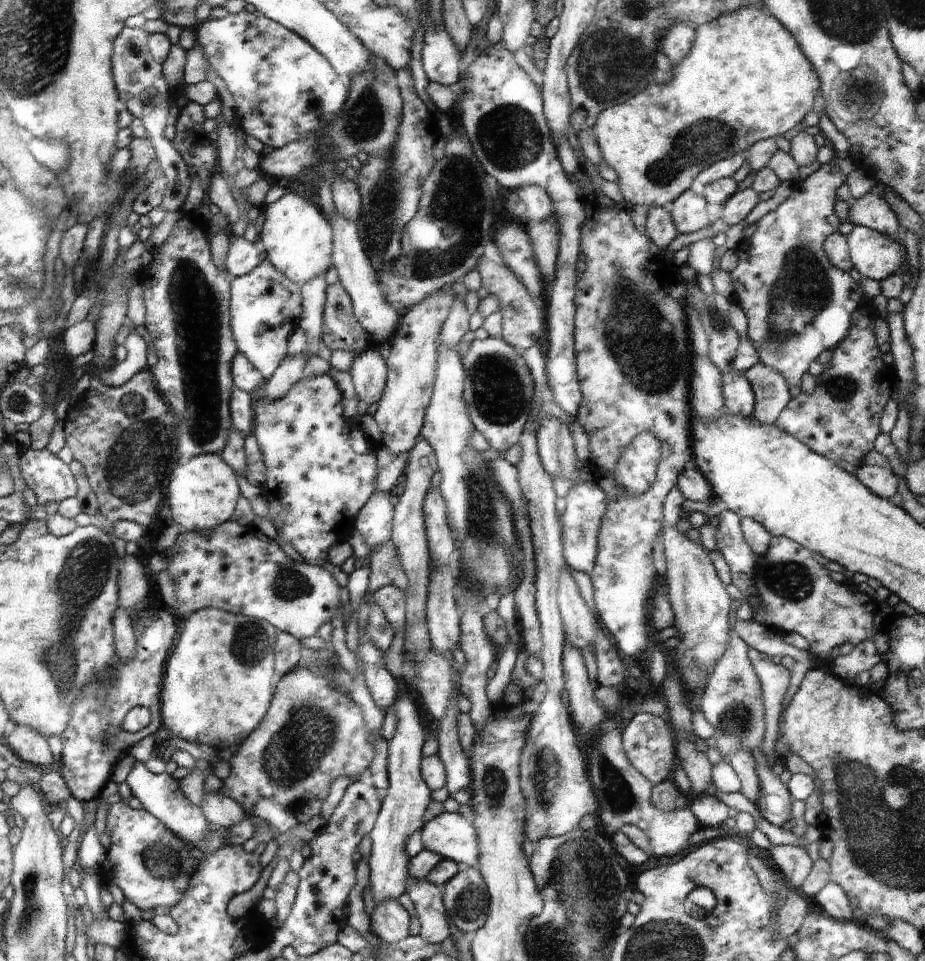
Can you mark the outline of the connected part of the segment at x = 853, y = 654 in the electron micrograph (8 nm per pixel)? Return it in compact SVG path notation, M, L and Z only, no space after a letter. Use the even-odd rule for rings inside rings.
M874 638L863 640L858 643L847 655L838 654L833 660L833 672L841 680L852 683L856 674L862 670L870 670L875 664L880 662L880 656L874 645Z

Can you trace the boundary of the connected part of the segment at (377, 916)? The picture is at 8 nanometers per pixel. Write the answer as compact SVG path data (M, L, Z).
M400 901L376 903L370 915L371 932L384 943L400 943L410 935L410 919Z

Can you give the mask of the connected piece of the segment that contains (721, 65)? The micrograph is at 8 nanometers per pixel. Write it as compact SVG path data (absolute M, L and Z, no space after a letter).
M746 4L695 29L695 39L688 56L681 63L673 64L670 84L658 86L653 82L626 102L606 107L598 113L591 131L604 162L617 172L618 186L625 203L632 207L646 204L669 208L712 164L740 150L748 150L759 140L786 134L800 124L812 110L818 90L818 74L792 32L770 12Z

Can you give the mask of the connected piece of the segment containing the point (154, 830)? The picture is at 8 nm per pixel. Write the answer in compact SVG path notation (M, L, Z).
M112 781L103 790L102 798L109 805L106 820L106 833L110 834L111 846L108 849L108 860L96 871L104 884L118 883L124 890L128 900L136 904L138 908L144 910L155 910L158 906L168 906L172 908L182 898L184 891L187 890L191 878L195 874L199 862L221 843L221 840L228 835L229 841L236 845L243 845L246 840L254 837L254 826L246 826L248 817L242 819L231 829L216 830L208 832L205 838L198 845L187 845L181 841L175 833L171 831L158 817L144 809L134 809L120 794L120 786Z

